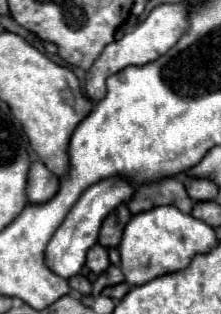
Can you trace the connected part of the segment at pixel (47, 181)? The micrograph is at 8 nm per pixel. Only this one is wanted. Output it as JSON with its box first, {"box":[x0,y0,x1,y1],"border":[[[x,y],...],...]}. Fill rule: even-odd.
{"box":[27,162,59,204],"border":[[[33,162],[29,170],[29,180],[27,180],[27,200],[33,204],[49,202],[53,194],[57,194],[59,178],[51,174],[43,162]]]}

